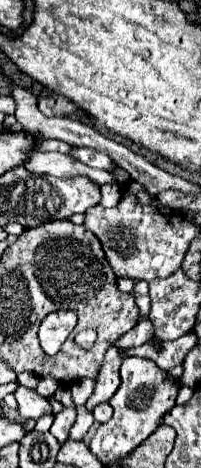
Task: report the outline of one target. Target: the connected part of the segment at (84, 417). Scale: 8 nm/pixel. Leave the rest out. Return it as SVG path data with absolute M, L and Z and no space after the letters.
M80 406L78 408L78 418L76 418L76 424L72 426L70 430L70 438L72 440L82 440L82 436L88 432L88 428L92 426L94 418L90 412L86 412L86 406Z

